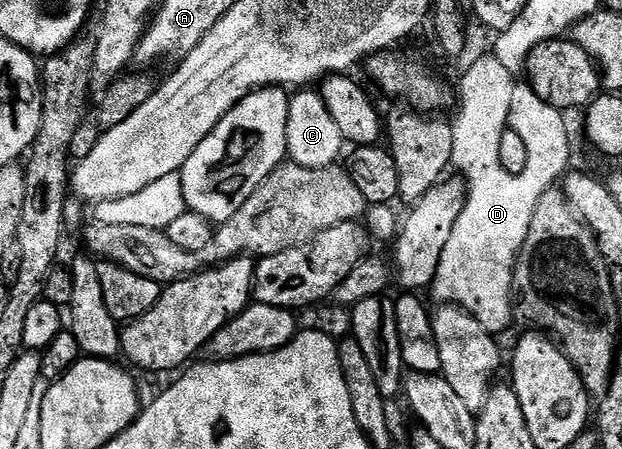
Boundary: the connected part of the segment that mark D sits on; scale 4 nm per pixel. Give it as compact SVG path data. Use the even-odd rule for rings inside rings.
M492 51L474 58L468 70L460 77L458 108L452 121L454 151L451 168L467 181L468 198L466 207L462 207L462 215L458 215L458 223L454 223L454 231L446 242L446 251L442 251L442 263L438 263L436 277L430 286L430 293L437 297L437 302L465 309L471 317L477 317L482 327L493 335L500 335L514 321L512 276L516 270L516 254L520 252L530 231L530 219L534 219L534 207L538 207L538 199L542 199L544 192L565 176L572 157L570 131L565 119L567 116L539 99L531 85L521 83L516 86L516 80ZM509 128L521 136L526 146L526 166L519 175L510 175L510 171L502 167L502 159L498 159L498 143L502 143L502 135Z

